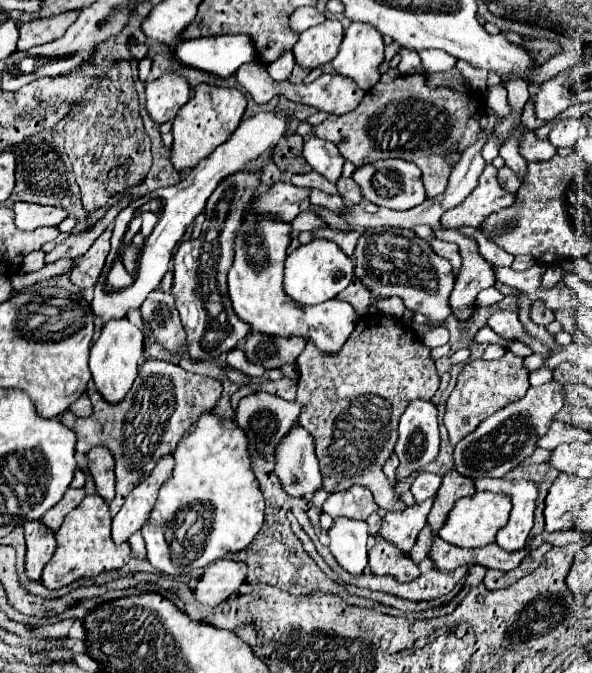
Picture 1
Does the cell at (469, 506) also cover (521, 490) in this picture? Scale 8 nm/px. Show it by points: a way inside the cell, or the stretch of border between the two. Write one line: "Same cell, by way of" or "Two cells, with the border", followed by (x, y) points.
Two cells, with the border (477, 492), (505, 493), (511, 497), (512, 512), (506, 526), (503, 526), (502, 530), (498, 531), (495, 542)

